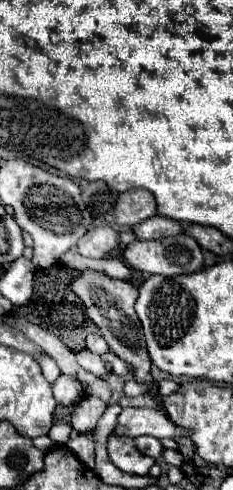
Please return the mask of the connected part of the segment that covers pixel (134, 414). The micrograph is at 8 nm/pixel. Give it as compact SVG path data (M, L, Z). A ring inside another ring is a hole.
M127 407L121 411L113 433L133 437L133 439L141 437L141 435L151 435L157 439L191 437L191 431L175 425L167 417L165 411L161 411L161 409L133 409L133 407Z

